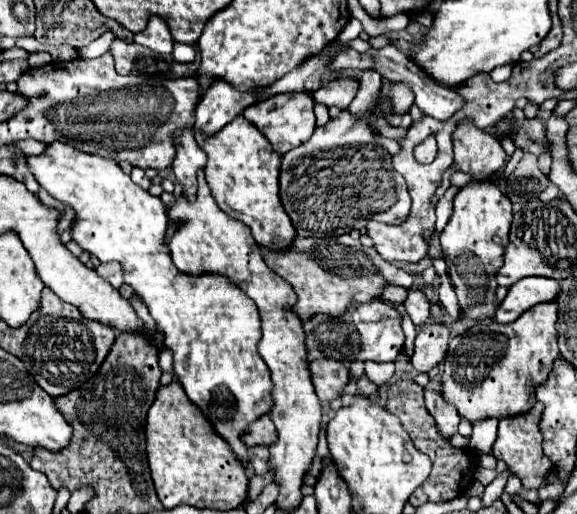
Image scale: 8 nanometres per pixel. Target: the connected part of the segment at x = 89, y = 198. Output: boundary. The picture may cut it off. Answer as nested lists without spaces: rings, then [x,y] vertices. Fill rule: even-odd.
[[[53,142],[41,156],[27,156],[29,168],[37,182],[57,200],[71,204],[77,214],[77,224],[73,226],[73,240],[99,258],[99,262],[117,260],[123,268],[123,280],[129,284],[149,308],[159,330],[165,332],[165,344],[173,352],[173,366],[179,382],[183,384],[187,396],[201,412],[213,422],[215,430],[227,440],[233,452],[247,466],[247,446],[241,442],[241,432],[259,416],[273,408],[273,382],[267,364],[257,352],[257,342],[261,338],[259,312],[251,298],[247,298],[237,284],[233,284],[223,274],[205,272],[201,276],[183,274],[171,262],[171,252],[165,246],[167,232],[167,206],[159,196],[151,196],[147,190],[137,186],[129,174],[125,174],[117,162],[105,160],[95,154],[85,154],[65,142]]]

